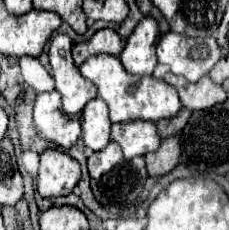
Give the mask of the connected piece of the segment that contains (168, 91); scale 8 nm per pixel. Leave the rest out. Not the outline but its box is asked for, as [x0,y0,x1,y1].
[80,55,182,123]

